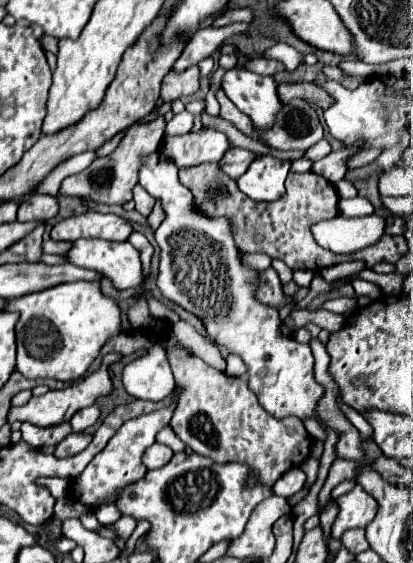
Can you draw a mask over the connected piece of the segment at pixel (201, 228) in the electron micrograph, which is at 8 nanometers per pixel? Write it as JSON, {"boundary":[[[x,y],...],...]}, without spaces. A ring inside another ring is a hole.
{"boundary":[[[157,152],[145,160],[141,166],[141,178],[139,184],[163,206],[165,220],[155,232],[155,240],[161,248],[159,254],[159,276],[157,276],[157,288],[161,290],[161,296],[165,300],[171,300],[173,304],[181,306],[183,310],[195,314],[205,330],[211,342],[225,346],[231,354],[241,356],[241,360],[247,366],[247,378],[249,388],[257,394],[259,404],[275,418],[317,418],[315,404],[321,398],[323,388],[313,378],[313,354],[309,344],[301,344],[291,336],[285,336],[281,332],[281,318],[277,308],[267,306],[257,300],[257,290],[261,286],[261,272],[249,268],[243,258],[241,250],[235,244],[235,232],[233,224],[227,216],[209,216],[205,214],[197,204],[193,192],[179,182],[179,170],[175,164],[167,164],[167,160]]]}

